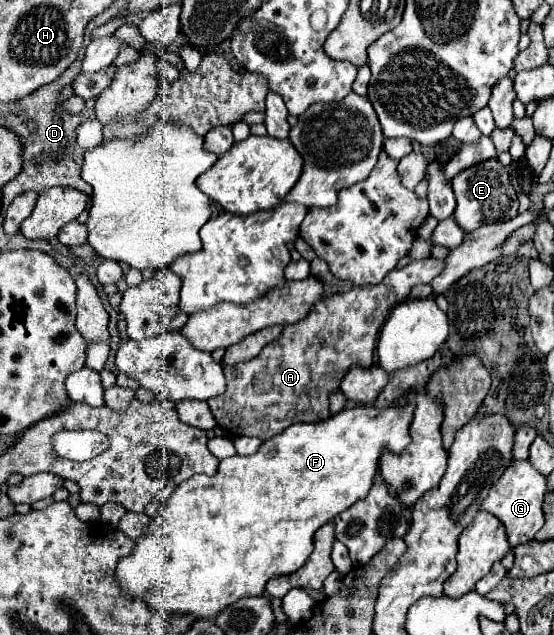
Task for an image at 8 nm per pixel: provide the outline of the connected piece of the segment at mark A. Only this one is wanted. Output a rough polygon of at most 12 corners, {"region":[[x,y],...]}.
{"region":[[444,259],[320,299],[208,399],[230,437],[328,419],[352,365]]}

